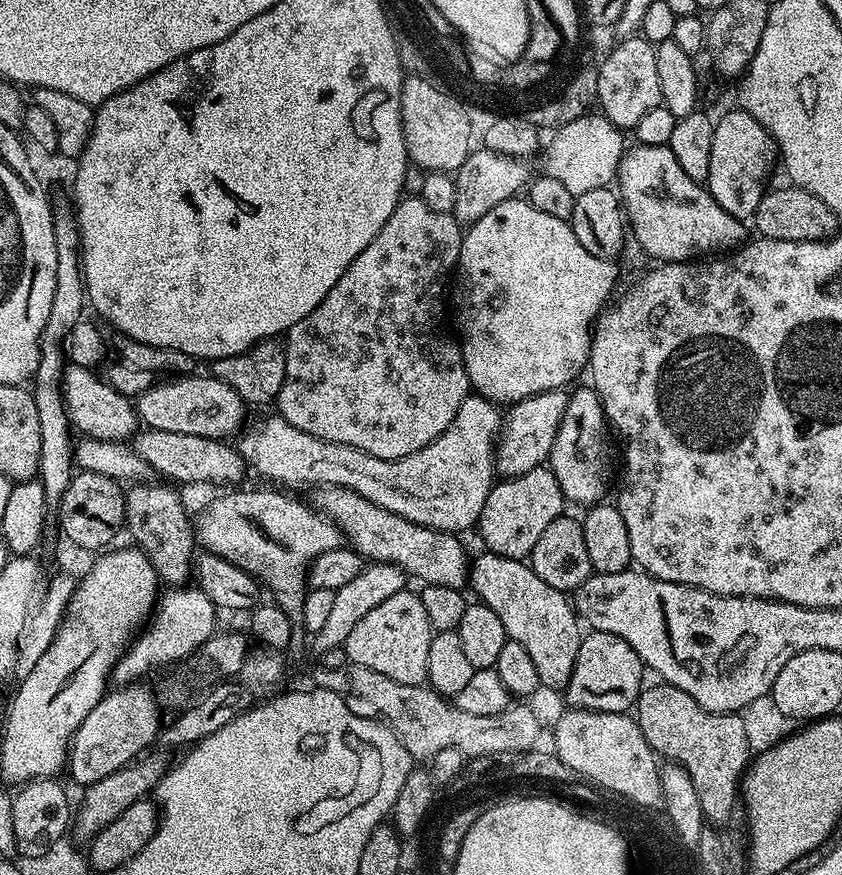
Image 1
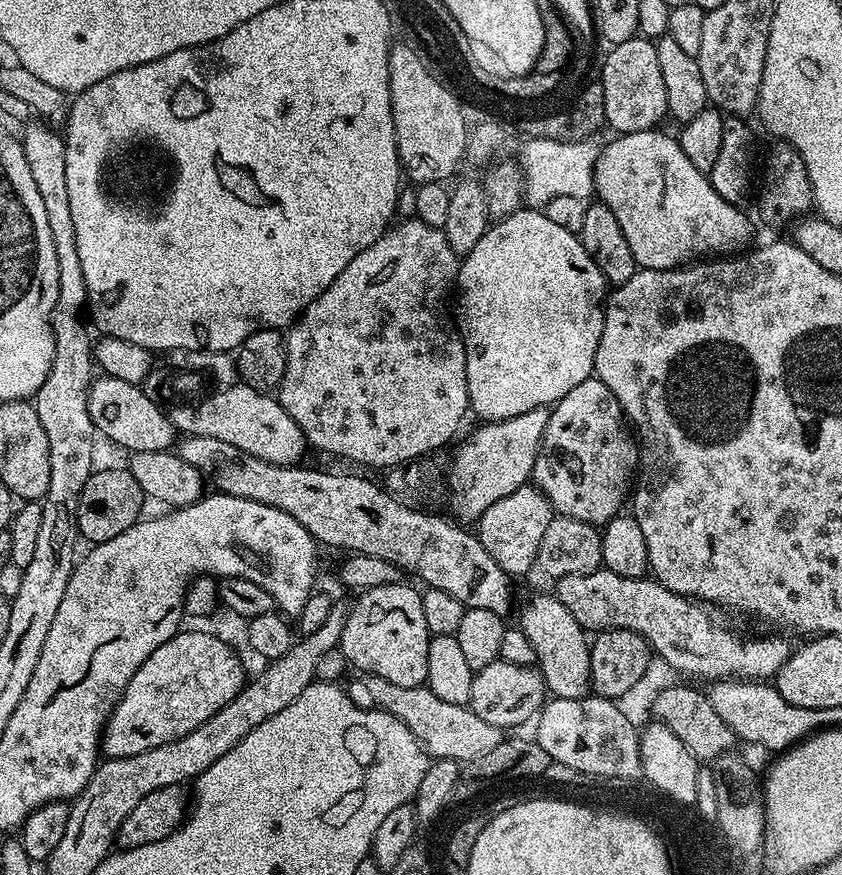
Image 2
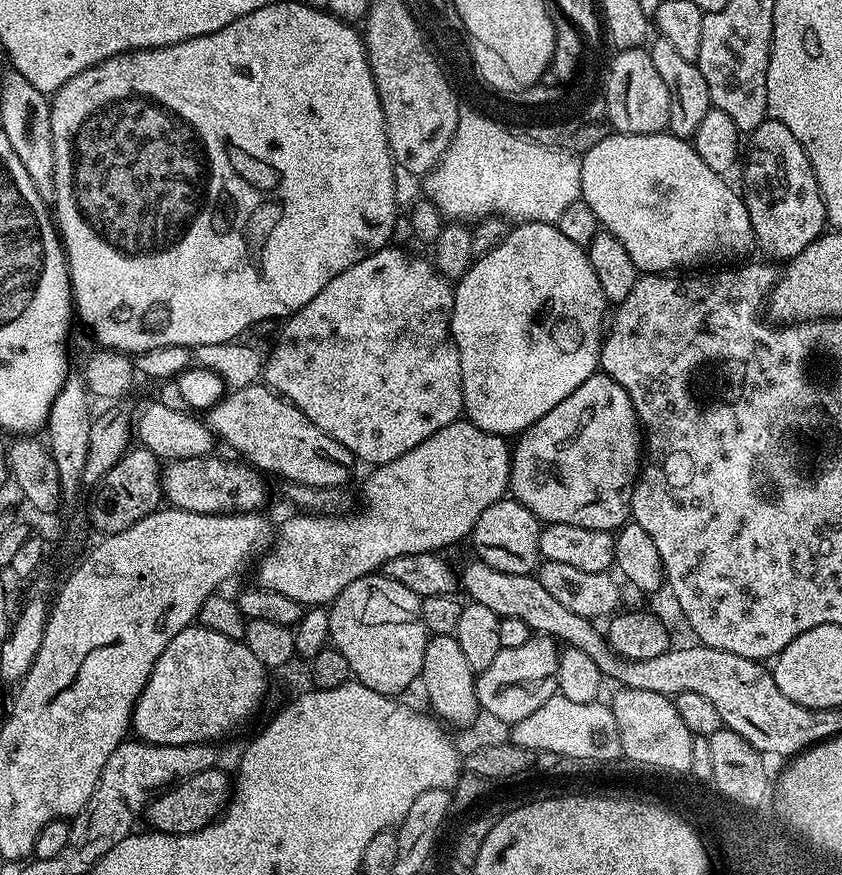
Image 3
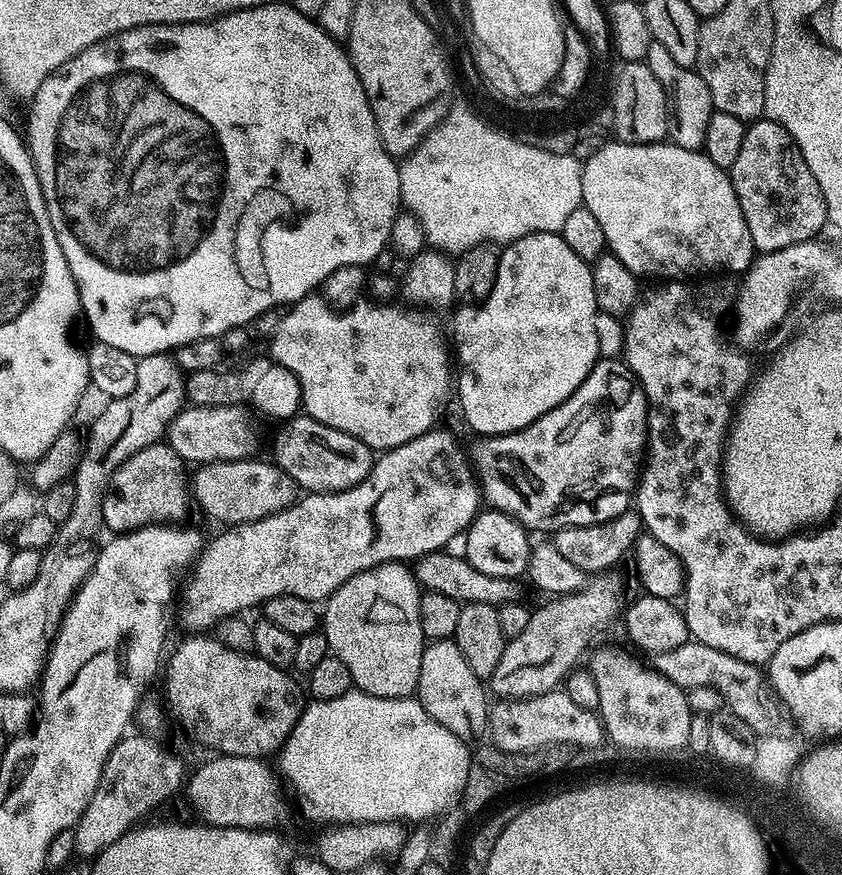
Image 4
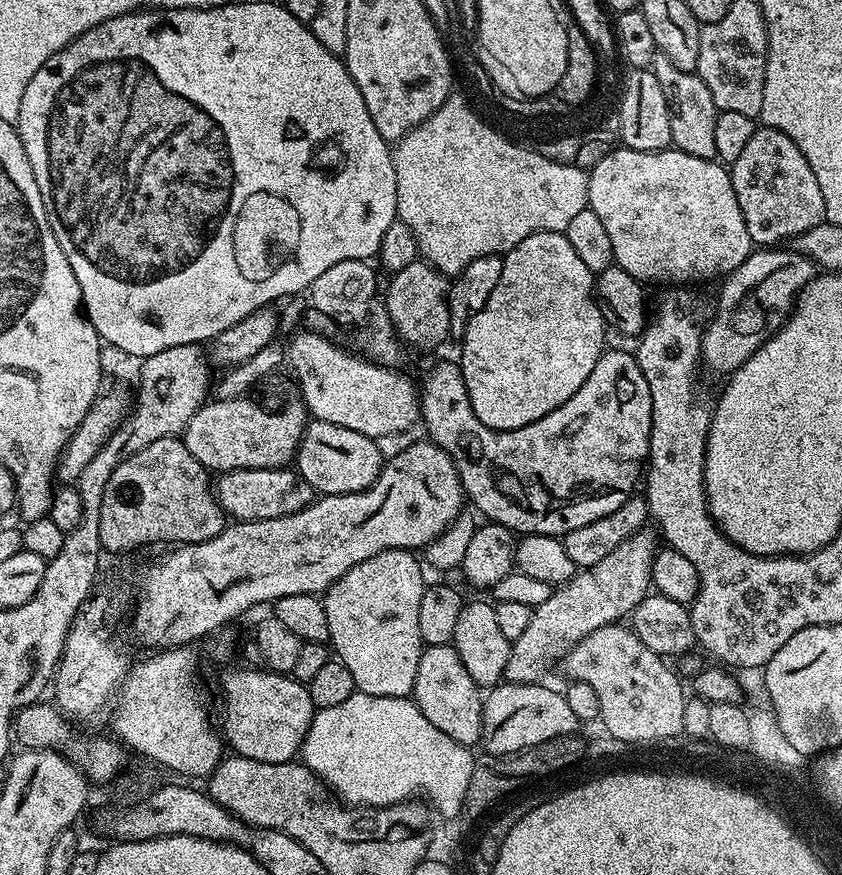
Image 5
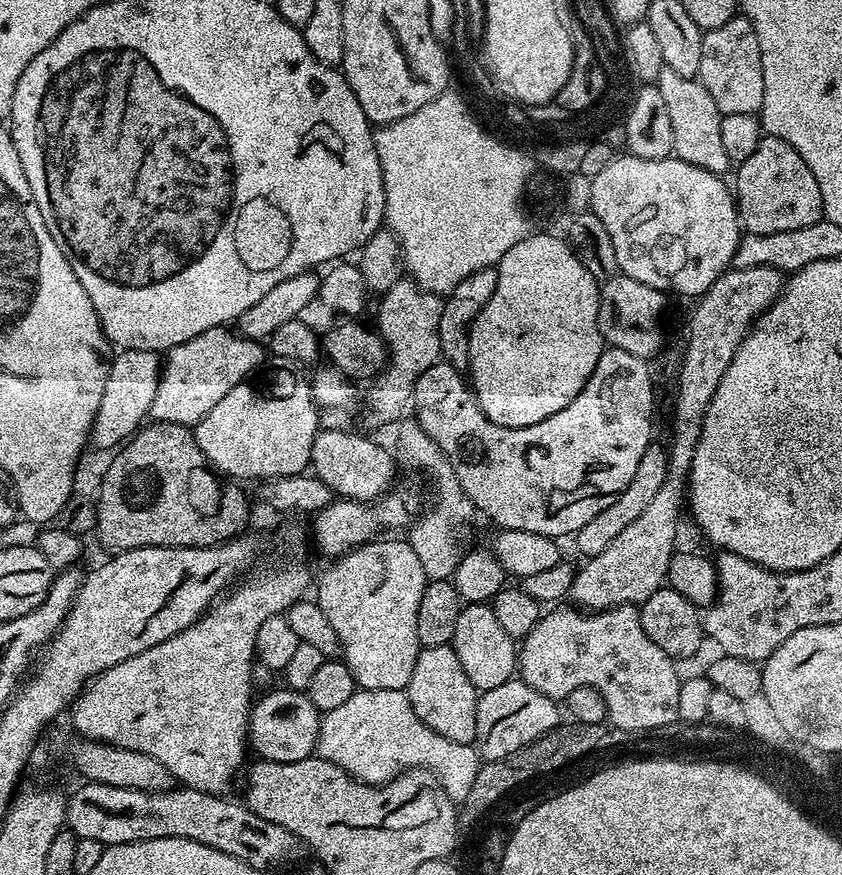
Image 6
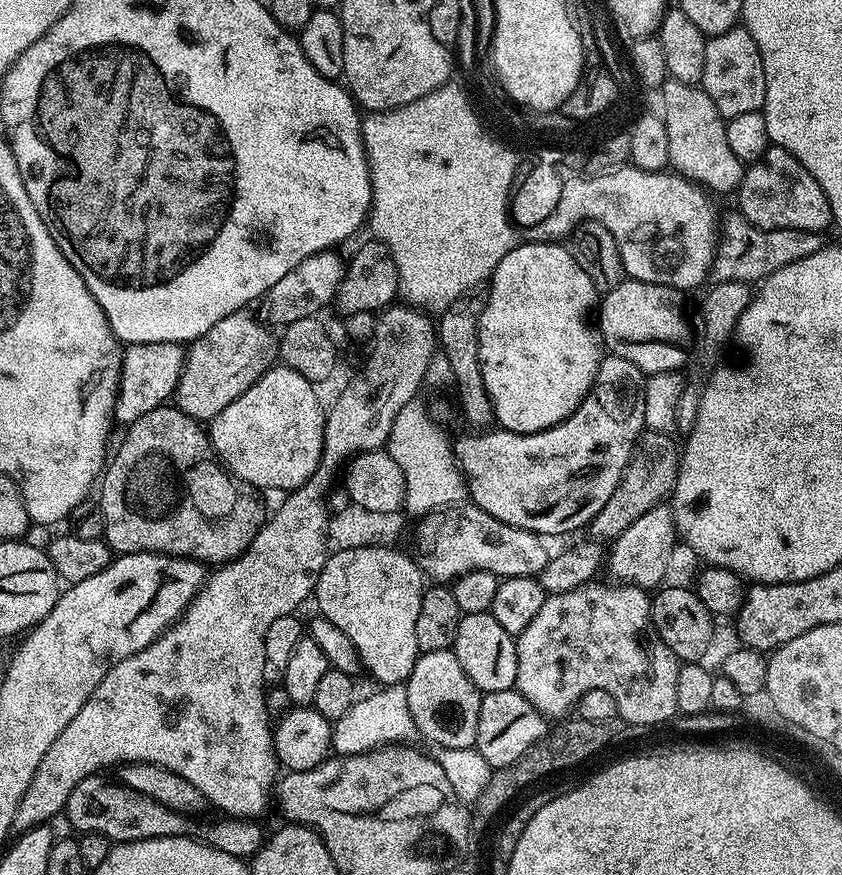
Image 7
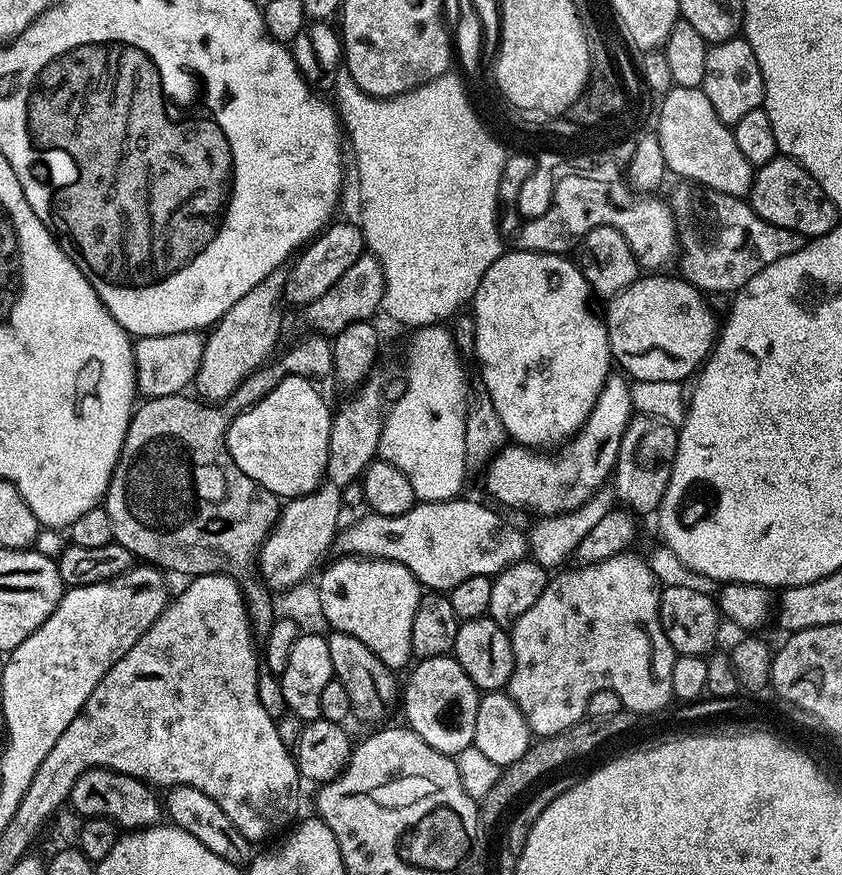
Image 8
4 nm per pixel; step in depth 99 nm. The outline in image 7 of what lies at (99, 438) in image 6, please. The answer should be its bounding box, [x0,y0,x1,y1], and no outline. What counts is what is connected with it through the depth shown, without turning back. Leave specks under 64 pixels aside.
[113,342,186,426]

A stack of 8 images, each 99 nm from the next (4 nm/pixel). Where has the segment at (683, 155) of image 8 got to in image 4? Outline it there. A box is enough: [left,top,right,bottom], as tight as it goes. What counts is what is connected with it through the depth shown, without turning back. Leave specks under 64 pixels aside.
[643,42,714,151]

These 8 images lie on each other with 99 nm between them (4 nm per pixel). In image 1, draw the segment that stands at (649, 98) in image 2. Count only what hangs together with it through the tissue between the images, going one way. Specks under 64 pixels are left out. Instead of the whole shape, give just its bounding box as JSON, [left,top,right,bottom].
[597,34,662,130]

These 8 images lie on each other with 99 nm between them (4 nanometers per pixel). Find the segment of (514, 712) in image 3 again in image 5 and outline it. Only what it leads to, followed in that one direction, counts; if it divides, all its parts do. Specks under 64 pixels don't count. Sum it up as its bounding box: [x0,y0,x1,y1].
[504,531,658,683]

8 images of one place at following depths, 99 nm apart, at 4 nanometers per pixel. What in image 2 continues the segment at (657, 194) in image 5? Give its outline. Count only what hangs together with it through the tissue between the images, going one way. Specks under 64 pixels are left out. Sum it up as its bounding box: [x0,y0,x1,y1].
[595,131,753,270]

